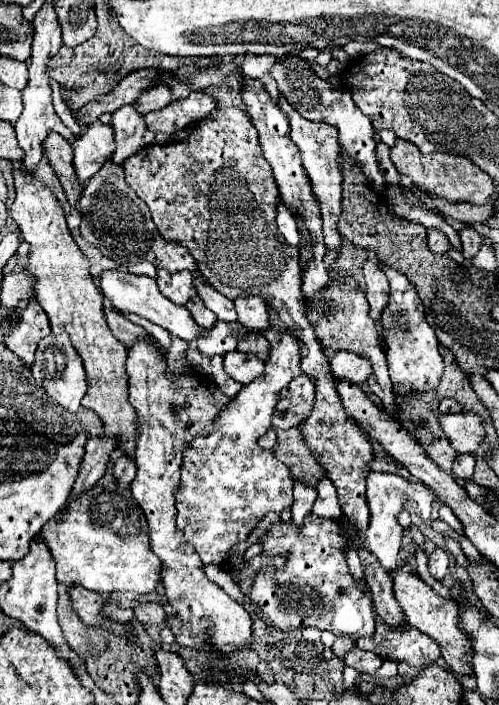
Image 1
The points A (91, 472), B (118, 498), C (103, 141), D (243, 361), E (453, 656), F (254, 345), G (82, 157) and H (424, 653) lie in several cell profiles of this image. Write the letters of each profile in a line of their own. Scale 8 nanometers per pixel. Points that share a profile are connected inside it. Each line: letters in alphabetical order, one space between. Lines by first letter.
A
B
C G
D
E
F
H

